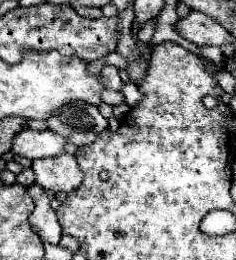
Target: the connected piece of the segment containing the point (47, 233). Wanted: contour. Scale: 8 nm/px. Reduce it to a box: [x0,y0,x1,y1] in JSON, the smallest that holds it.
[29,185,61,243]

